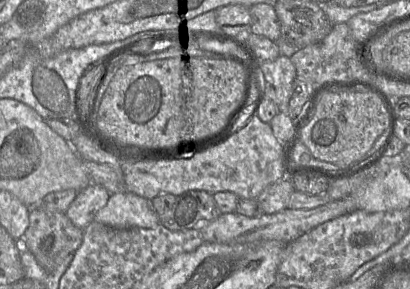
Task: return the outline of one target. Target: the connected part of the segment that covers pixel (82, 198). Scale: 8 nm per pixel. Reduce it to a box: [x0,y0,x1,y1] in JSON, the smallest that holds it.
[66,183,110,230]

